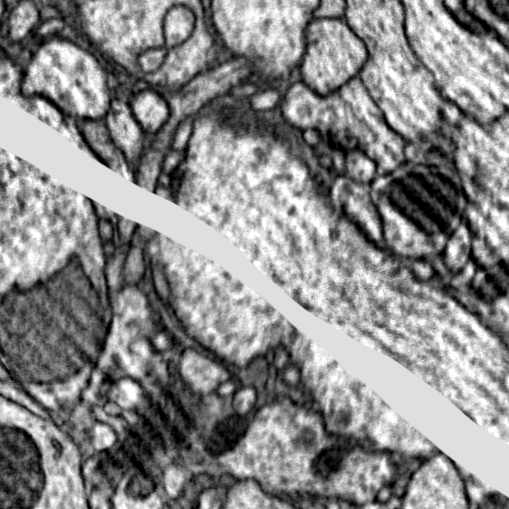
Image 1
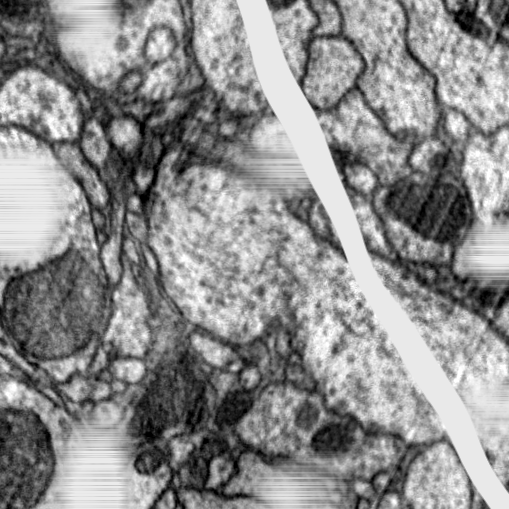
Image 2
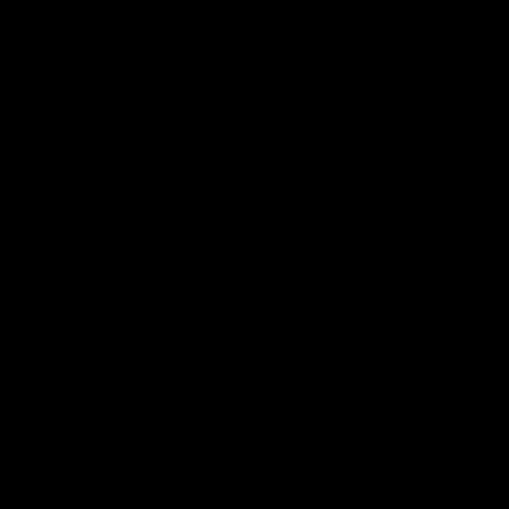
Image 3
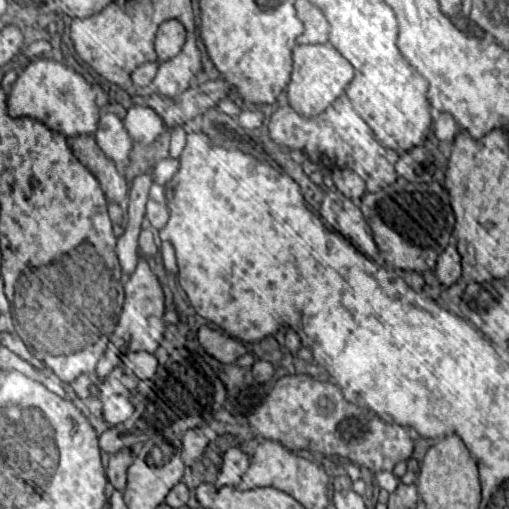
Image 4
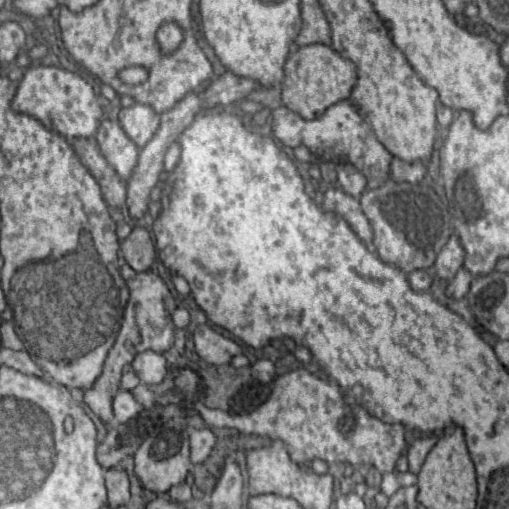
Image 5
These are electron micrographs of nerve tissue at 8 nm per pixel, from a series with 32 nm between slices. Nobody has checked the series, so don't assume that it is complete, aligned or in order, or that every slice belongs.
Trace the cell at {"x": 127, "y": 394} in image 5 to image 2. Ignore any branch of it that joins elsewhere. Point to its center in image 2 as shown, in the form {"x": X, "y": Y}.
{"x": 106, "y": 414}

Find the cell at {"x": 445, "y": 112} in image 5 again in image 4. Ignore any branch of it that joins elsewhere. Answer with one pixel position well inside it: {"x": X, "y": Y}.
{"x": 445, "y": 127}

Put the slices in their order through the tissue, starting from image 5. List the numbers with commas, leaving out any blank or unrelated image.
5, 1, 4, 2

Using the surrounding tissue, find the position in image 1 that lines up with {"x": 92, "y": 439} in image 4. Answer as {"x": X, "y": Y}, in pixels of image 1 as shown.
{"x": 76, "y": 465}

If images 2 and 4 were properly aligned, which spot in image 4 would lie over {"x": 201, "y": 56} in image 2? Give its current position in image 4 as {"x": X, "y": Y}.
{"x": 211, "y": 51}

